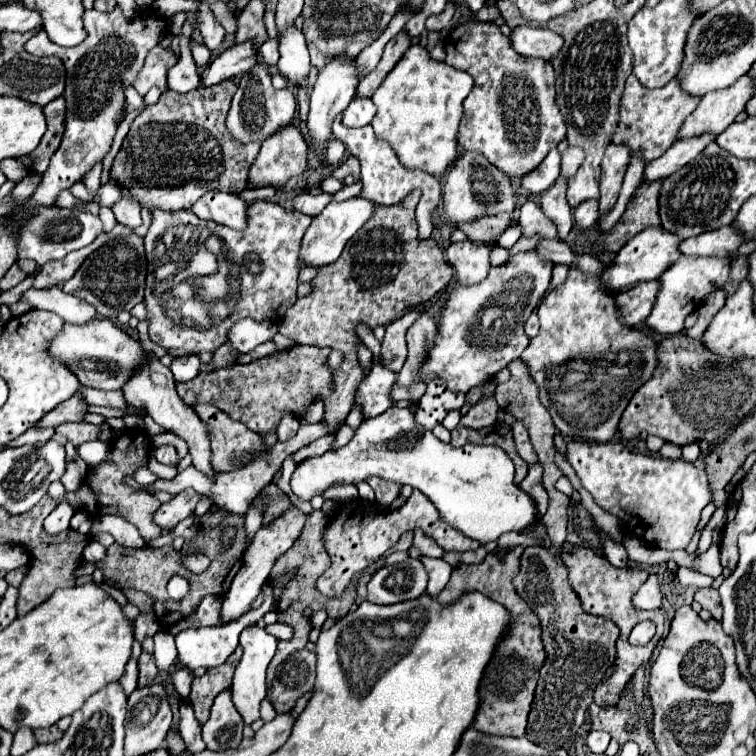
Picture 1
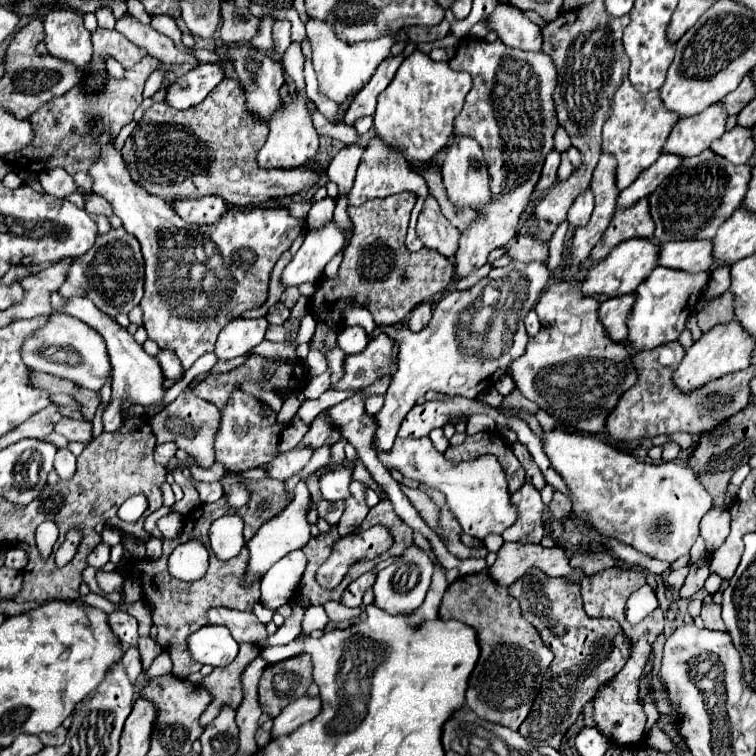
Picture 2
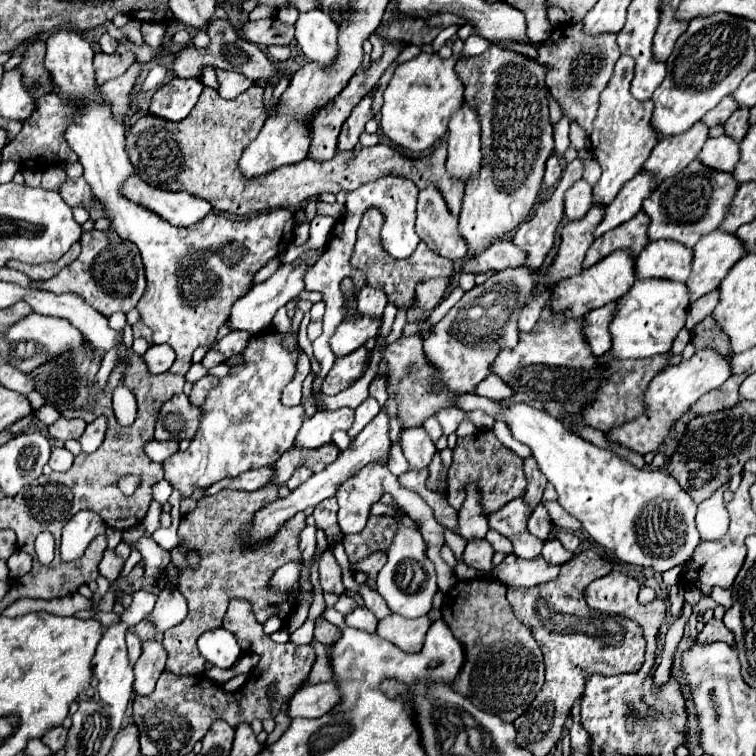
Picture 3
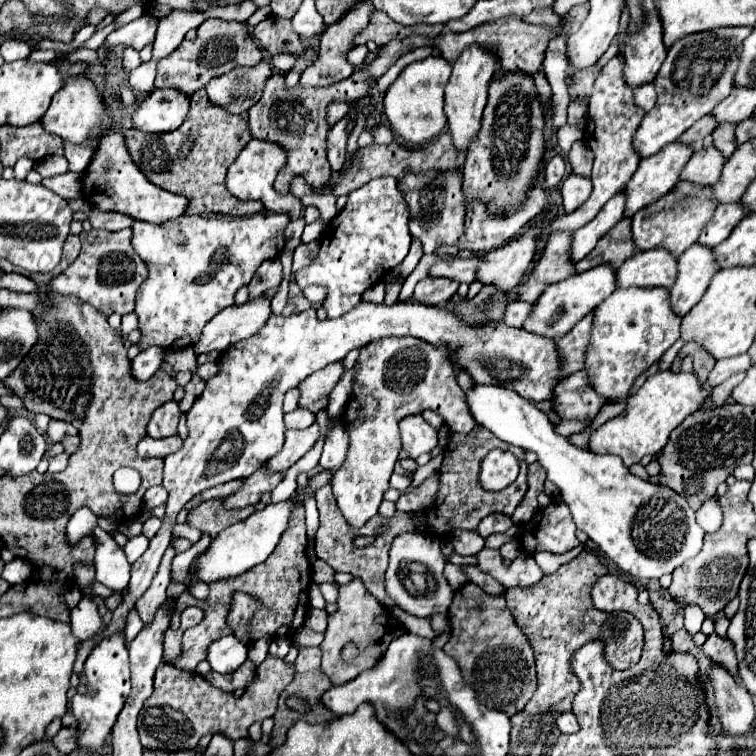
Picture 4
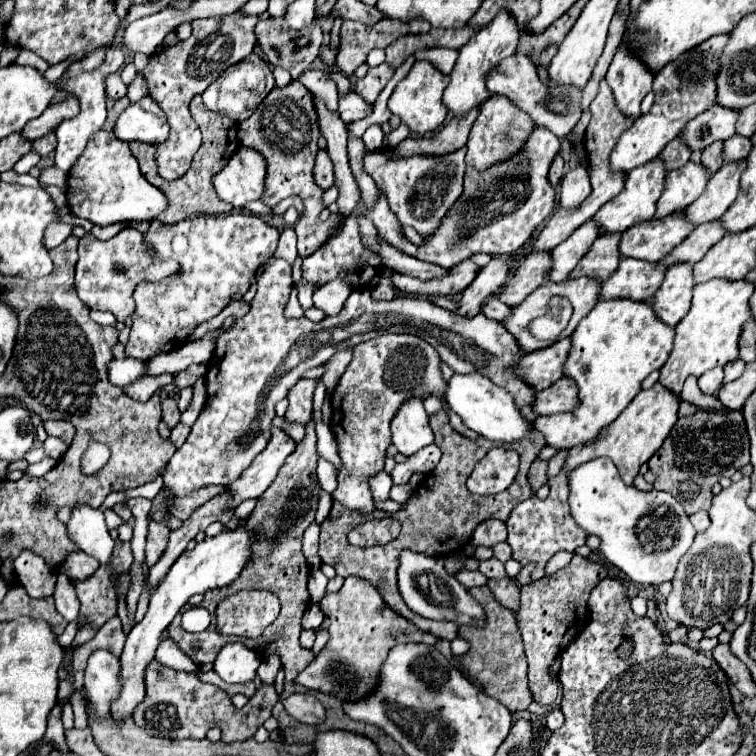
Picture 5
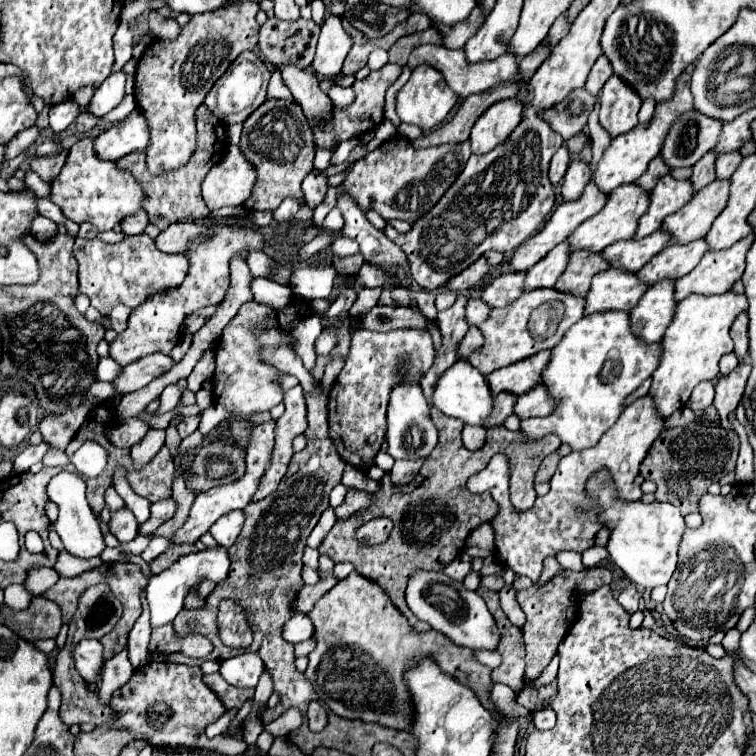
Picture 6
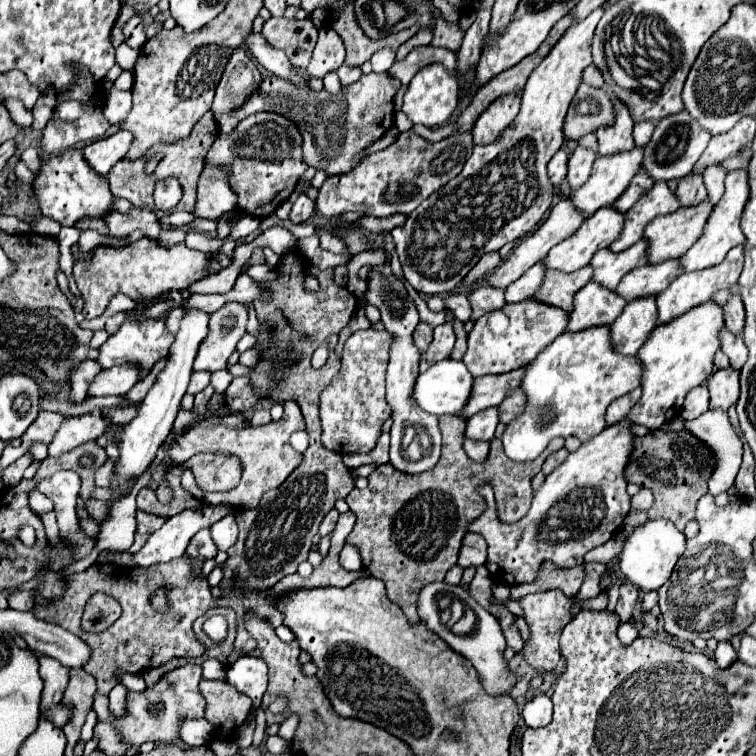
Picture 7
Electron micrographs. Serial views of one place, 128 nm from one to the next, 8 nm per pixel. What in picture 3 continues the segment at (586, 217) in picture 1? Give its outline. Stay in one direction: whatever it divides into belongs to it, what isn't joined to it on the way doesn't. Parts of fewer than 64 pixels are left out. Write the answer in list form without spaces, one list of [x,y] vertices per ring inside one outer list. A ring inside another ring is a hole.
[[[578,180],[564,198],[564,214],[568,220],[580,220],[592,206],[592,186],[586,180]]]

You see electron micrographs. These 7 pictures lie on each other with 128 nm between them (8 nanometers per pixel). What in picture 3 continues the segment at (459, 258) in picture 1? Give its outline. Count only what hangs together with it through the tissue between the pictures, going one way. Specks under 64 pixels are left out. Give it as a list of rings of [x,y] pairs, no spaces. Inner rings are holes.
[[[492,44],[480,56],[462,56],[456,62],[456,74],[466,86],[466,102],[478,112],[480,126],[482,126],[482,170],[480,176],[468,184],[464,192],[464,202],[460,210],[460,226],[458,232],[468,244],[468,256],[476,256],[478,252],[486,250],[492,242],[506,238],[508,232],[512,234],[518,224],[526,220],[530,214],[538,190],[542,186],[544,166],[548,156],[554,152],[554,138],[552,138],[552,124],[548,116],[548,86],[546,86],[546,72],[544,64],[530,60],[528,56],[508,50],[500,44]]]

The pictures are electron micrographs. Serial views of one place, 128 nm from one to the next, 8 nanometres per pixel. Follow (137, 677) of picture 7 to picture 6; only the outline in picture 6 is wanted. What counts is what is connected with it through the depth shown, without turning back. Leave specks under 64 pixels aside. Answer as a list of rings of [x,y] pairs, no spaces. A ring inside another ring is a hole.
[[[125,647],[114,658],[110,658],[106,662],[106,666],[104,666],[104,680],[102,680],[100,688],[98,688],[100,700],[110,700],[112,690],[122,688],[130,680],[132,674],[134,674],[134,668],[132,668],[132,664],[128,660],[128,647]]]

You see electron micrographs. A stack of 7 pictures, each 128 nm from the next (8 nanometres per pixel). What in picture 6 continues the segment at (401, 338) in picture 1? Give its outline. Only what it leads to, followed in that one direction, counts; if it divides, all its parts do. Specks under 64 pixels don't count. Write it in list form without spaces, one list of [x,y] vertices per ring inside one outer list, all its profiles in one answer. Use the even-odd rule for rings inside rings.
[[[300,384],[290,388],[284,394],[284,404],[286,404],[286,412],[276,420],[276,448],[274,448],[272,464],[262,478],[254,500],[262,500],[270,492],[276,490],[276,486],[282,480],[282,476],[286,474],[288,462],[294,454],[292,440],[298,434],[304,434],[304,430],[306,430],[306,400],[304,400],[304,392],[302,392]]]

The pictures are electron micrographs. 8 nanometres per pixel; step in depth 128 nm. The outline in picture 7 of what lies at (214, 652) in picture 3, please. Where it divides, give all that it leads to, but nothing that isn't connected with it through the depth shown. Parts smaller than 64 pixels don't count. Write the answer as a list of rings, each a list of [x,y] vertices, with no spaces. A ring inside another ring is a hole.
[[[240,656],[226,672],[226,680],[240,692],[252,698],[252,707],[260,708],[262,694],[268,686],[268,672],[264,660],[256,656]]]

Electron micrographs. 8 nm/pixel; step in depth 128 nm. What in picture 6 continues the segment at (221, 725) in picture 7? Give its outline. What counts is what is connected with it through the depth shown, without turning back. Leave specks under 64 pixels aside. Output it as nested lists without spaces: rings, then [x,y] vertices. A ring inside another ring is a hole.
[[[220,672],[204,676],[204,684],[210,686],[222,698],[222,702],[226,704],[226,708],[240,708],[242,702],[246,702],[248,698],[254,696],[254,688],[236,688],[232,684],[228,684],[220,676]]]

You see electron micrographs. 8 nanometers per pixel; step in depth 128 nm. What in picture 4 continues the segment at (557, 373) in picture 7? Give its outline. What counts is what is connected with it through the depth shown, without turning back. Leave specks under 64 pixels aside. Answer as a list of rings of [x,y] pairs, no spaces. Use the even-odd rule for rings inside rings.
[[[618,288],[608,300],[604,300],[602,306],[594,310],[596,324],[592,328],[592,348],[588,350],[586,372],[588,382],[610,402],[622,400],[628,394],[634,378],[660,360],[660,356],[680,338],[682,316],[674,312],[668,292],[670,288]],[[562,420],[560,424],[556,424],[556,430],[564,436],[572,436],[580,430],[584,430],[586,426],[590,426],[590,422],[570,422],[570,420]]]

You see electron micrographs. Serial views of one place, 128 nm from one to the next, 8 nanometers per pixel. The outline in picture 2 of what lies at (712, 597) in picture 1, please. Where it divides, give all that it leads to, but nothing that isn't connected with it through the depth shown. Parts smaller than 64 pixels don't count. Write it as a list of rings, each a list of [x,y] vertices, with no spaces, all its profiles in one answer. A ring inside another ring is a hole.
[[[714,602],[704,604],[700,616],[702,616],[706,628],[710,628],[710,630],[726,630],[724,628],[724,622],[720,618],[720,604],[714,604]]]

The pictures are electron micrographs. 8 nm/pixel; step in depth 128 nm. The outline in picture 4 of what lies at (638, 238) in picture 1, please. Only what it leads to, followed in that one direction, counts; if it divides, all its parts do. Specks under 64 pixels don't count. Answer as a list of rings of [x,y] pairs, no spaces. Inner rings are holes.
[[[600,264],[598,268],[586,270],[582,274],[574,274],[562,282],[552,284],[536,302],[536,312],[532,312],[532,318],[528,318],[526,328],[528,332],[536,332],[540,336],[548,338],[562,338],[566,332],[572,330],[572,326],[582,320],[588,312],[592,312],[596,306],[600,306],[614,290],[616,290],[616,270],[612,264]]]

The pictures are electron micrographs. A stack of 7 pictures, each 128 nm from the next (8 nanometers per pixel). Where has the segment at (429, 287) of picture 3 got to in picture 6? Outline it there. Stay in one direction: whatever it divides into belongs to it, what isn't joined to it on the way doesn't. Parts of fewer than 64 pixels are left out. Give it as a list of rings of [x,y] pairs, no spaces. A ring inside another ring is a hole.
[[[478,258],[470,268],[466,268],[464,272],[460,272],[456,276],[452,276],[448,280],[448,284],[446,284],[446,290],[452,290],[452,292],[460,292],[462,294],[462,292],[470,290],[472,286],[476,286],[486,272],[488,272],[486,260],[484,258]],[[364,264],[358,272],[358,280],[362,286],[366,288],[376,288],[376,286],[384,286],[388,282],[388,272],[386,270],[380,270],[376,266],[370,266],[370,264]]]

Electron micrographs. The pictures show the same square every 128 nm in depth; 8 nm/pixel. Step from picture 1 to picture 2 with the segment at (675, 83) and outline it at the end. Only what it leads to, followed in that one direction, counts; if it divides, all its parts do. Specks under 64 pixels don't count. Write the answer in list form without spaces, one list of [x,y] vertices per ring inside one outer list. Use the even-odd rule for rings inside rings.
[[[630,80],[622,82],[618,92],[614,94],[612,114],[606,120],[604,132],[602,132],[602,150],[612,152],[618,160],[618,168],[616,168],[618,190],[624,190],[626,186],[630,186],[642,170],[646,170],[660,158],[666,138],[670,136],[670,132],[678,120],[680,120],[680,116],[676,112],[670,112],[664,106],[660,92],[640,94],[632,86]]]

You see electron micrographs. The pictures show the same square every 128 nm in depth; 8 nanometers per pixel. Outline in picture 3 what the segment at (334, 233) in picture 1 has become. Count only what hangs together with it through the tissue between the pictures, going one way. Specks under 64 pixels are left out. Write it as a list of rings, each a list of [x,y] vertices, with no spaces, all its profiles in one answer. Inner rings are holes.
[[[298,258],[292,264],[282,264],[266,282],[254,284],[252,290],[232,306],[232,312],[230,312],[230,318],[228,318],[230,328],[232,330],[248,330],[248,332],[254,332],[254,334],[264,332],[270,326],[276,310],[280,306],[286,306],[286,302],[298,298],[298,294],[304,290],[304,276],[310,268],[312,268],[310,264],[306,264],[302,258]]]

